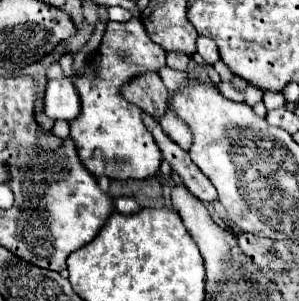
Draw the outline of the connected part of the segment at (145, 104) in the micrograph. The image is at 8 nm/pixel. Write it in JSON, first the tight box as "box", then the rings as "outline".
{"box":[120,72,168,120],"outline":[[[144,72],[140,76],[134,76],[128,80],[122,88],[120,94],[144,112],[152,114],[156,120],[160,120],[160,114],[166,110],[166,100],[168,100],[168,90],[164,88],[158,72]]]}

